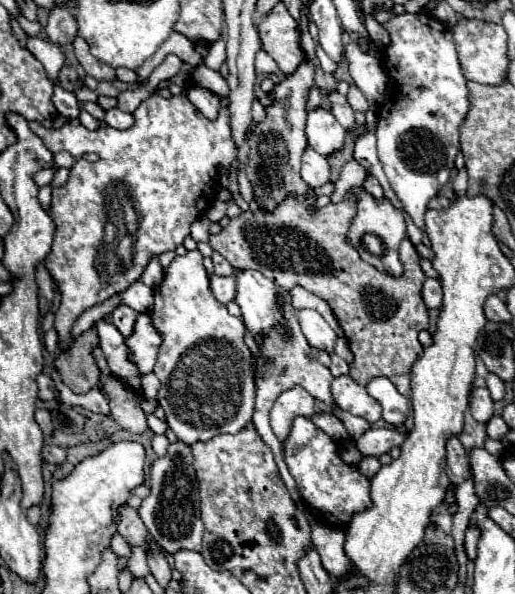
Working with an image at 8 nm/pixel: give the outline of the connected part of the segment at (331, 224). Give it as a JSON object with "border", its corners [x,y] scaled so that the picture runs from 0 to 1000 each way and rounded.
{"border":[[[674,325],[650,348],[639,345],[600,359],[596,348],[608,338],[612,332],[600,332],[588,342],[553,335],[534,355],[468,359],[449,369],[425,396],[406,399],[406,412],[456,453],[499,453],[550,487],[584,480],[631,503],[670,561],[678,591],[685,594],[678,635],[701,648],[713,648],[724,635],[751,635],[779,665],[794,668],[798,611],[821,588],[810,574],[810,561],[833,547],[829,520],[814,497],[814,483],[825,470],[814,449],[814,429],[802,409],[783,402],[779,443],[786,460],[771,466],[732,456],[717,443],[705,443],[697,426],[670,406],[674,382],[689,362],[685,332]]]}

